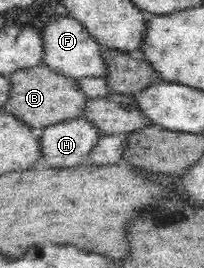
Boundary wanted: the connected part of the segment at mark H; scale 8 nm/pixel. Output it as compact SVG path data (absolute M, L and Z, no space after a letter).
M84 116L50 124L37 134L42 160L54 168L70 168L86 163L100 136L98 129Z

